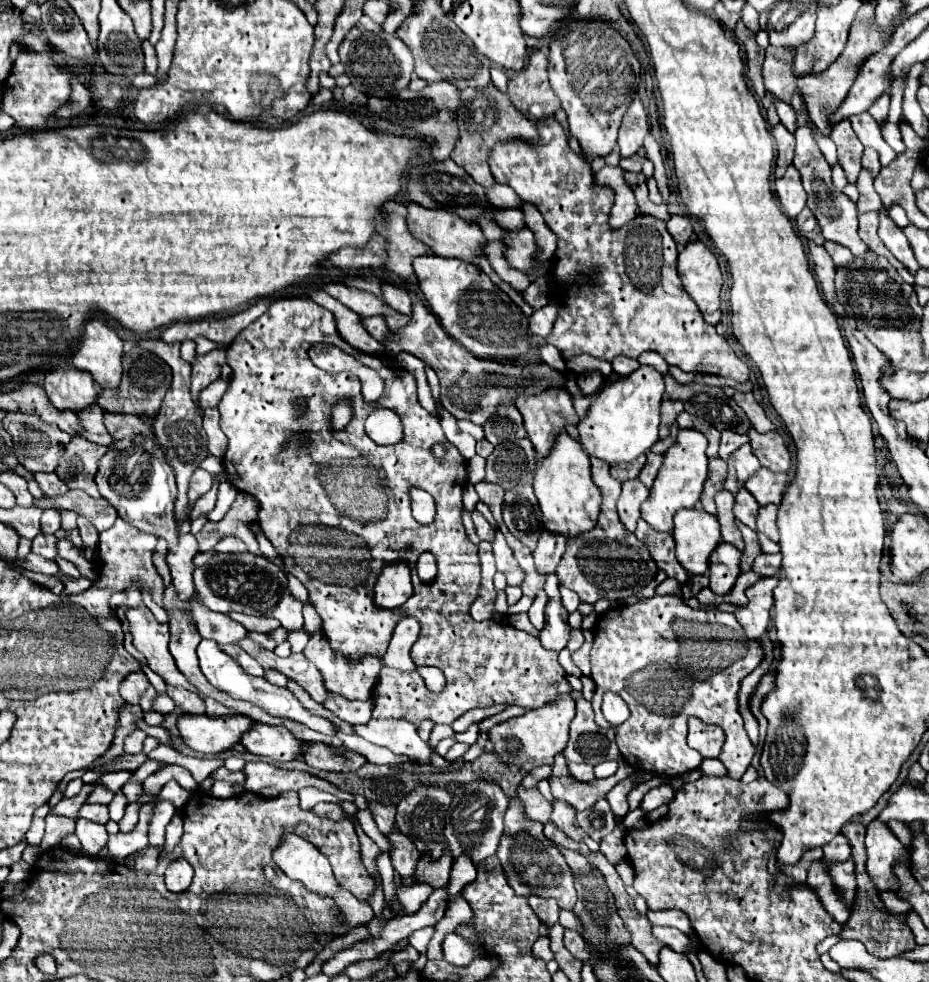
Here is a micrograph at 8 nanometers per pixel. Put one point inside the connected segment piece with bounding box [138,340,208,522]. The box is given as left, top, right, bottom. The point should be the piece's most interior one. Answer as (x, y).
(178, 426)

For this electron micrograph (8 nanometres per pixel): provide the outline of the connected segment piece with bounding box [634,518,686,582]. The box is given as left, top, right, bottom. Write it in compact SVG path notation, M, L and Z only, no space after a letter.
M640 518L634 534L640 540L644 540L644 544L648 546L654 562L658 564L660 570L666 572L668 578L674 578L678 582L686 580L686 570L678 564L678 560L674 556L674 538L672 538L670 532L658 532L658 530L650 528L648 522L644 522Z

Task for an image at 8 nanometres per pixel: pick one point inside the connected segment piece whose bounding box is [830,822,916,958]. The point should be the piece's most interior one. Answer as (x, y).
(885, 936)

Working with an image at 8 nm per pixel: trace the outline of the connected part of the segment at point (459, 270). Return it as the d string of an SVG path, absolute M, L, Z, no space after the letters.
M426 254L418 256L412 266L418 278L418 286L444 330L464 348L472 350L472 354L478 358L512 358L530 350L528 318L504 292L492 284L492 280L476 264L458 258Z

